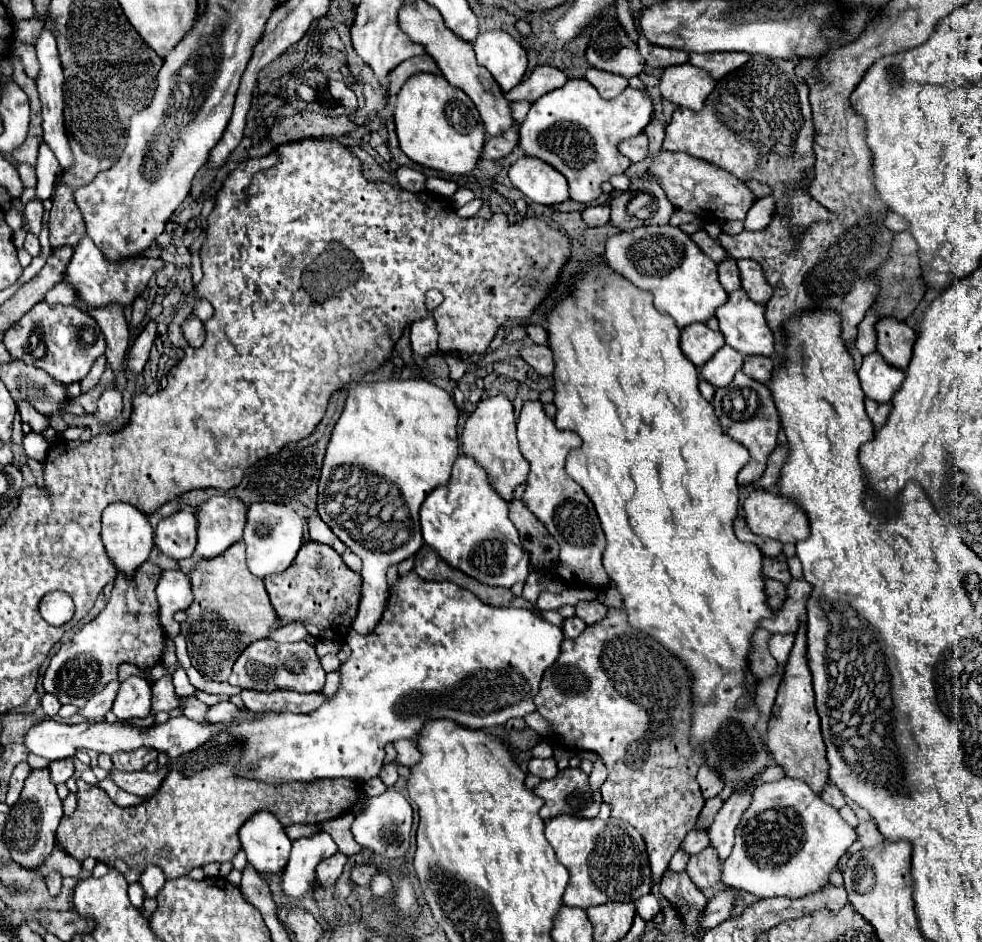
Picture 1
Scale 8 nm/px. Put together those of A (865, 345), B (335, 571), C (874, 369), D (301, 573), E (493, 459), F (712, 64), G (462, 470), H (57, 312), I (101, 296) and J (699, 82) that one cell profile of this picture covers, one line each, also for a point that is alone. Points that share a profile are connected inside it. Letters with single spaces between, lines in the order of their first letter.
A
B D
C
E
F
G
H
I
J

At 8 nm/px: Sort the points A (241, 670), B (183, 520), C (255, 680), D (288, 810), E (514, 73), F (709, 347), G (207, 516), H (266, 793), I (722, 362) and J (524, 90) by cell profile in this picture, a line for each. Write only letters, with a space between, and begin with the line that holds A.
A C
B
D H
E
F
G
I
J

